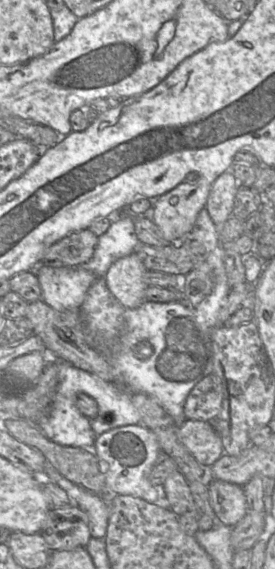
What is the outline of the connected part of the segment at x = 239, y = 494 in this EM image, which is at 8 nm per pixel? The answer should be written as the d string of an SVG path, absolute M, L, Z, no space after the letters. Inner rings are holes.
M212 479L208 487L216 517L223 524L234 527L247 514L247 500L243 487L217 479Z

